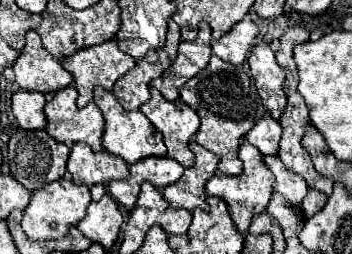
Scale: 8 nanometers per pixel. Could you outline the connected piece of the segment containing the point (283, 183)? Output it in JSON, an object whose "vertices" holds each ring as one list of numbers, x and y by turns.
{"vertices":[[277,155,273,157,265,157,265,165,271,169,271,173,275,175,275,183,273,183,273,189,279,191,289,203,293,203,295,207,301,205,303,197,307,195,309,187,305,183,305,179,301,179,301,175,289,171,281,159]]}

